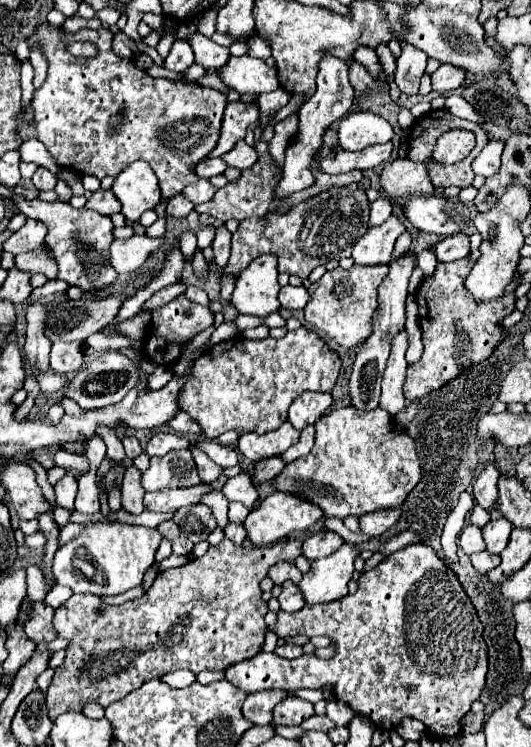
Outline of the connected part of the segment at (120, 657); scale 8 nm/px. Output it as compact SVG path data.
M227 537L219 543L219 545L211 545L207 549L207 553L203 557L195 557L191 559L187 565L183 567L177 567L177 569L165 569L165 571L159 571L159 575L155 577L153 585L145 591L143 597L139 599L133 599L133 601L127 601L123 605L117 605L117 607L111 607L111 605L105 605L99 597L95 595L73 595L63 607L59 607L55 611L55 629L59 633L59 637L67 637L71 641L71 645L67 647L67 657L65 657L65 663L61 667L55 669L55 677L47 689L47 695L45 695L45 701L47 701L47 709L49 709L49 715L51 719L59 717L61 713L65 711L81 711L83 705L93 699L97 701L99 705L107 707L111 701L119 701L123 699L127 693L131 693L133 689L137 689L139 685L143 685L145 681L149 679L157 679L161 677L163 673L169 673L169 671L175 671L175 669L181 669L181 667L187 667L189 671L193 673L199 673L199 671L225 671L227 667L239 663L239 661L245 661L245 659L251 659L255 657L261 647L263 647L263 639L265 639L265 631L267 631L267 625L263 621L263 615L269 611L267 609L267 603L263 603L261 599L261 589L259 589L259 583L263 577L267 577L267 571L269 567L273 567L277 561L295 561L299 555L301 555L301 545L303 545L303 539L291 539L291 541L283 541L283 543L273 543L271 547L255 547L255 545L249 545L249 543L243 543L243 545L235 545L233 541L229 541Z

